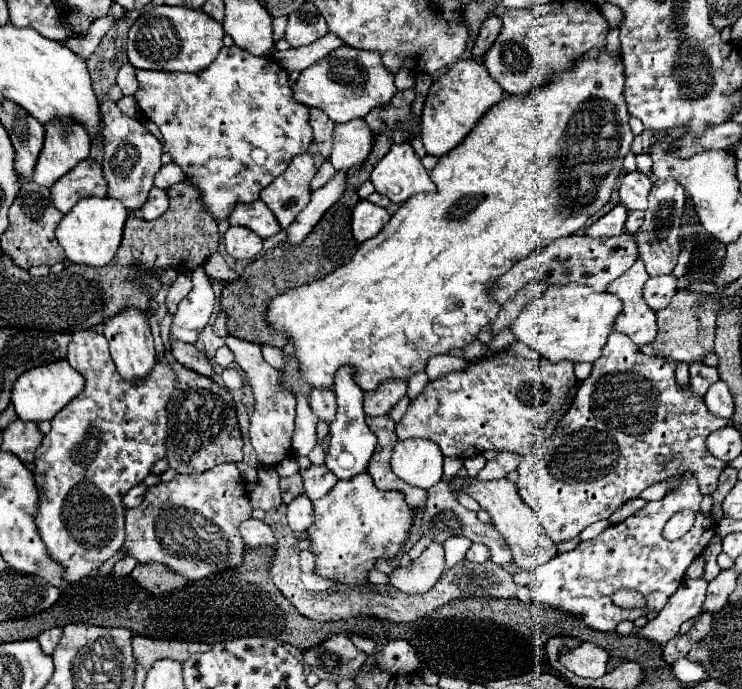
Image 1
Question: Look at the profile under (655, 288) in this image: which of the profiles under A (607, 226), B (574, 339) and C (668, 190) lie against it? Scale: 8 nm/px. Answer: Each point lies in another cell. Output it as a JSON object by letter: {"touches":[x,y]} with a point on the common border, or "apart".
{"A":"apart","B":"apart","C":{"touches":[659,274]}}

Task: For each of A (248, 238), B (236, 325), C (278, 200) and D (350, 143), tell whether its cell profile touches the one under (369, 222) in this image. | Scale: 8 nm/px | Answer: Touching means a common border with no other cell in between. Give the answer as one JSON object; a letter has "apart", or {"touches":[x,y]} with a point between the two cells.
{"A":"apart","B":{"touches":[351,223]},"C":"apart","D":"apart"}

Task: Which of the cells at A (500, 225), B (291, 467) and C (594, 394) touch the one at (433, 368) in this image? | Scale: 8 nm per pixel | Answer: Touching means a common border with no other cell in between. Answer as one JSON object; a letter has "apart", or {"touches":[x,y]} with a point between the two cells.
{"A":{"touches":[432,357]},"B":"apart","C":"apart"}

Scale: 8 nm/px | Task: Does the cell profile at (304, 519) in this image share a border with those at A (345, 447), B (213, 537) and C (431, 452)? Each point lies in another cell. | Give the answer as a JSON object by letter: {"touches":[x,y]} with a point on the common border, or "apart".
{"A":"apart","B":"apart","C":"apart"}

